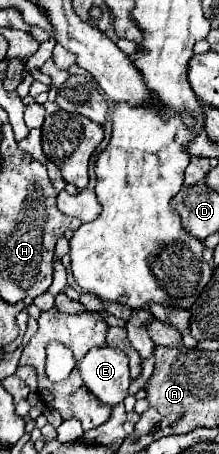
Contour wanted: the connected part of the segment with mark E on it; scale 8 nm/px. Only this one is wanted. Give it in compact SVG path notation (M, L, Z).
M94 347L82 361L80 371L86 387L108 405L118 405L128 391L128 357L112 347Z

